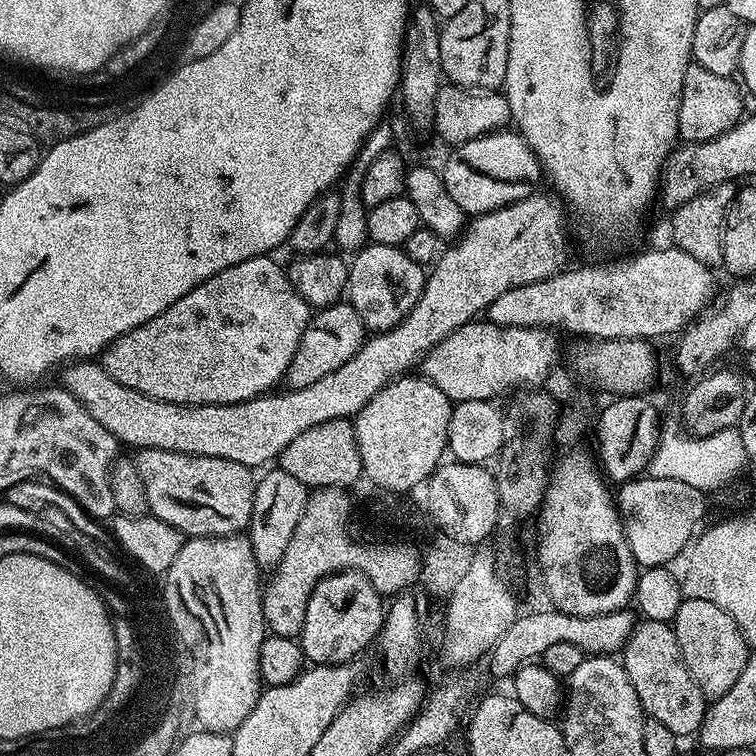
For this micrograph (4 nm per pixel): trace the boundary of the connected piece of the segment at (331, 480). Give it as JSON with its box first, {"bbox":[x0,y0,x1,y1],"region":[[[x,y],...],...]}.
{"bbox":[278,418,363,490],"region":[[[348,418],[331,420],[298,434],[298,438],[294,438],[294,442],[290,442],[286,450],[282,450],[282,454],[278,457],[278,466],[286,470],[286,474],[298,478],[298,482],[302,482],[309,490],[351,489],[351,484],[358,478],[360,480],[363,473],[363,462],[359,454],[353,421]]]}

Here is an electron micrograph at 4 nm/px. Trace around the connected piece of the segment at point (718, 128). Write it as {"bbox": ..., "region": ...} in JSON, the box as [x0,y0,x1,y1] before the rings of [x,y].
{"bbox":[678,62,746,144],"region":[[[695,62],[689,63],[682,78],[682,98],[678,110],[678,130],[681,141],[701,144],[707,140],[716,140],[740,123],[746,112],[745,97],[742,95],[741,85],[737,81],[736,85],[734,81],[732,76],[714,74],[706,70],[706,66]]]}

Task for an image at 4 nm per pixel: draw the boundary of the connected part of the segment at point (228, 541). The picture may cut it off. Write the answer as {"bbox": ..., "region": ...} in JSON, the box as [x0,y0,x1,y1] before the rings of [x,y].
{"bbox":[178,535,266,733],"region":[[[247,535],[235,536],[194,536],[185,539],[180,547],[178,562],[190,564],[194,562],[196,570],[204,570],[204,588],[208,596],[206,608],[210,610],[210,620],[214,622],[210,638],[202,644],[196,644],[196,652],[204,652],[204,660],[200,661],[201,686],[197,694],[194,713],[201,720],[205,729],[214,732],[231,733],[254,710],[262,691],[262,677],[260,674],[260,643],[266,635],[264,622],[264,598],[262,595],[262,569],[256,565],[254,550]]]}

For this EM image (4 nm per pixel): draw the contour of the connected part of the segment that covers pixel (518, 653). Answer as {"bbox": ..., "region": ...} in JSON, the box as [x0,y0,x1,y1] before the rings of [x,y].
{"bbox":[492,606,638,677],"region":[[[625,606],[597,616],[571,616],[555,610],[536,610],[540,612],[528,612],[525,616],[524,613],[517,615],[516,620],[510,622],[510,630],[506,630],[506,634],[502,634],[502,638],[498,638],[498,642],[492,648],[492,672],[496,676],[511,677],[525,662],[543,657],[544,652],[550,650],[550,646],[554,646],[554,642],[563,640],[573,640],[589,656],[623,653],[626,642],[638,623],[637,613],[632,613],[630,609],[631,607]]]}

